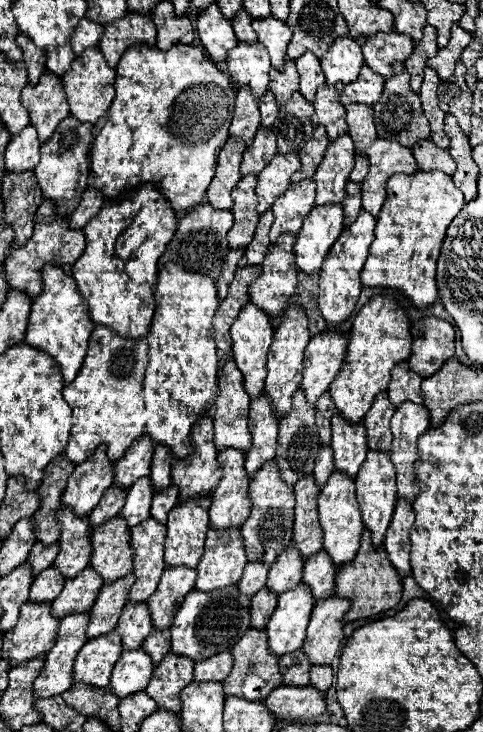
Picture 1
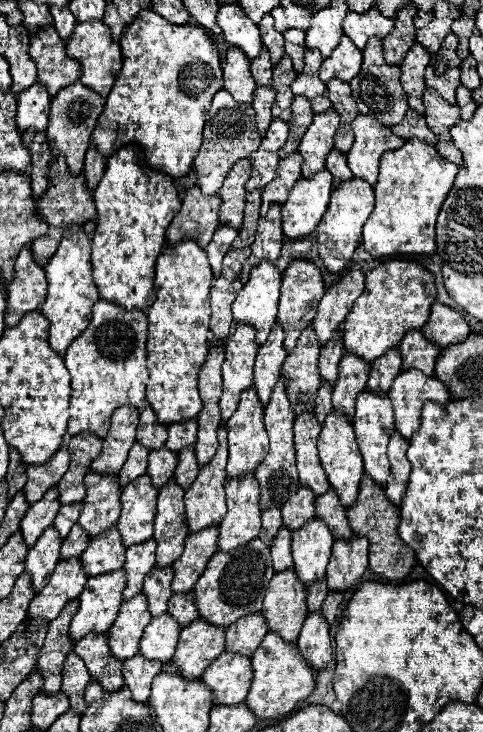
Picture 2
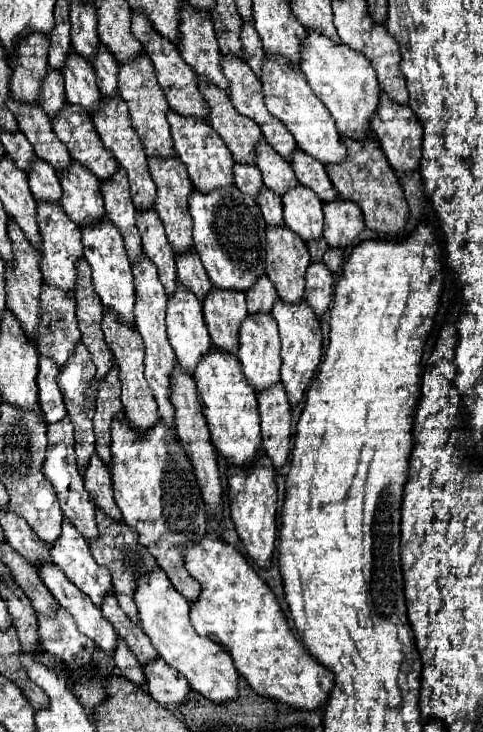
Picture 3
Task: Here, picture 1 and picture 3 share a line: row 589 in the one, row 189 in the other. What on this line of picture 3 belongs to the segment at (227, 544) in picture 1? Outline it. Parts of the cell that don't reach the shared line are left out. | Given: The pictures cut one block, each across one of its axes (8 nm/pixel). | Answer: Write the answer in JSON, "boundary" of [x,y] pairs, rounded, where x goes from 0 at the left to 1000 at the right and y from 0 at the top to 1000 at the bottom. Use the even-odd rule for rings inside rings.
{"boundary":[[[352,150],[348,167],[352,167],[364,210],[385,224],[393,246],[410,262],[435,265],[447,257],[468,257],[468,254],[484,251],[484,246],[480,246],[484,243],[484,235],[480,235],[484,216],[480,216],[476,205],[468,202],[468,197],[460,194],[460,189],[443,180],[443,175],[435,169],[427,169],[427,164],[381,161],[381,158],[364,156],[360,150]]]}

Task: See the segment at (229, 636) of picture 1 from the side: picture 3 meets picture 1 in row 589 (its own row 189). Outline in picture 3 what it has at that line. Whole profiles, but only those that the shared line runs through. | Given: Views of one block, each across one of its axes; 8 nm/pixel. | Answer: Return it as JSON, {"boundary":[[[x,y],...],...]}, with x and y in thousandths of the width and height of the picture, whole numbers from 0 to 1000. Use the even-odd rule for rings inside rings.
{"boundary":[[[489,254],[443,260],[439,265],[398,262],[393,292],[402,301],[402,339],[431,372],[443,393],[518,396],[551,374],[551,306],[538,281]]]}

